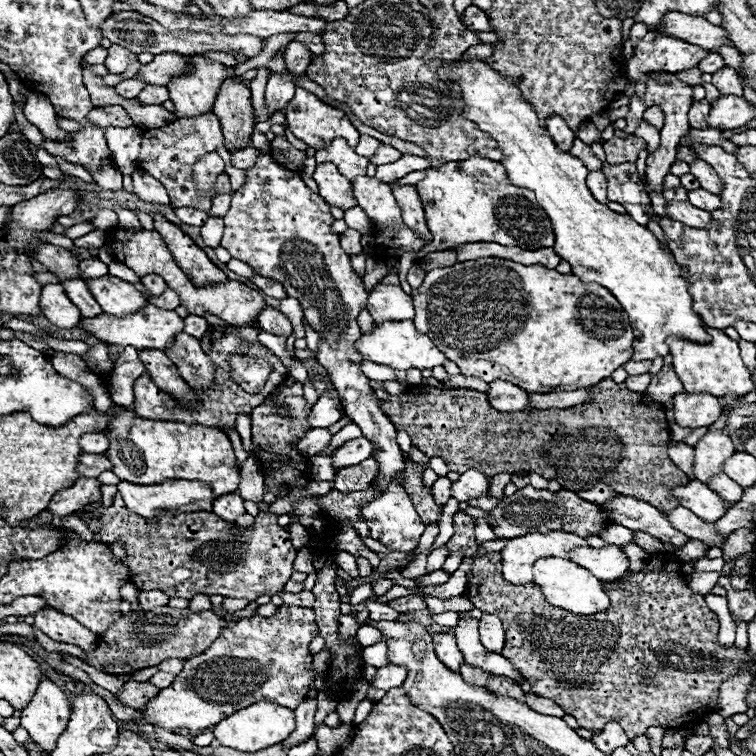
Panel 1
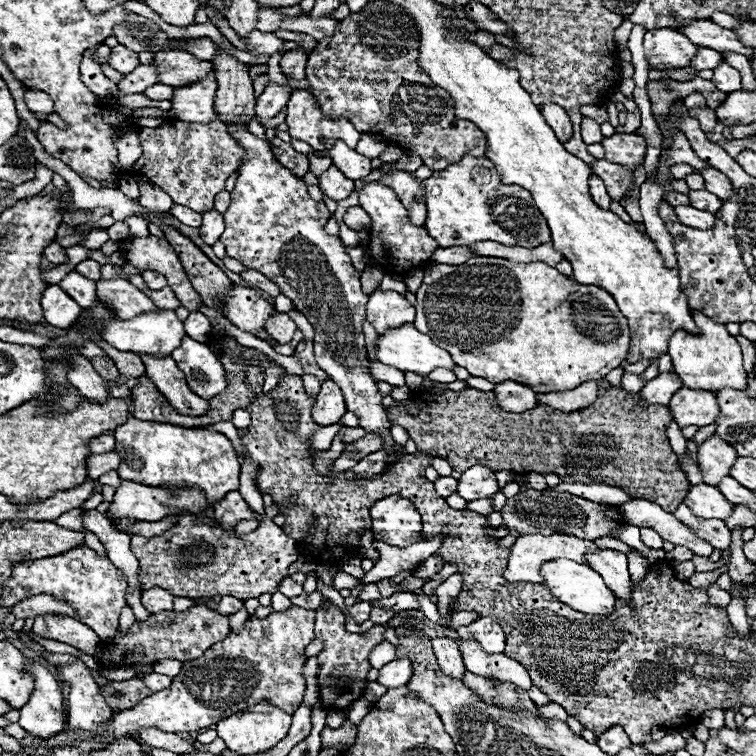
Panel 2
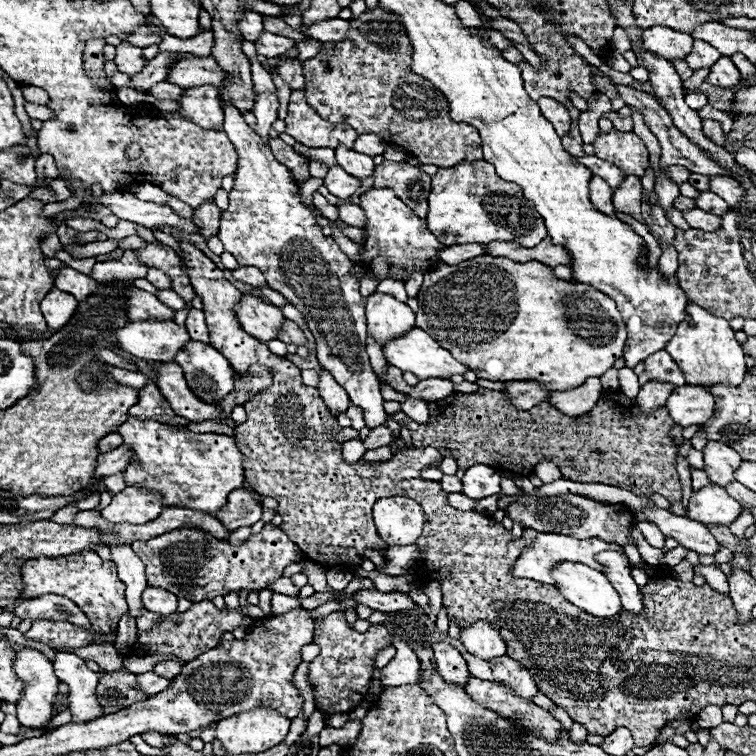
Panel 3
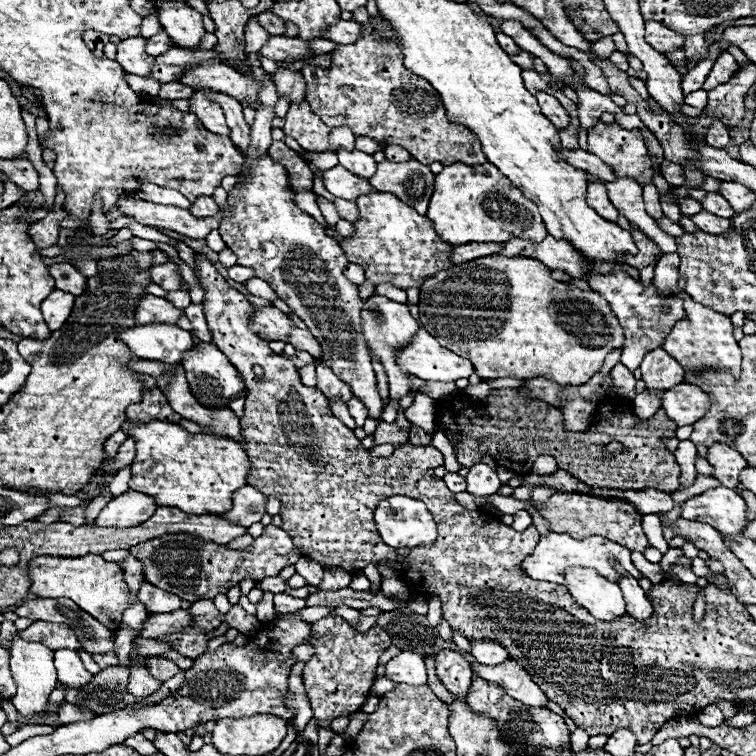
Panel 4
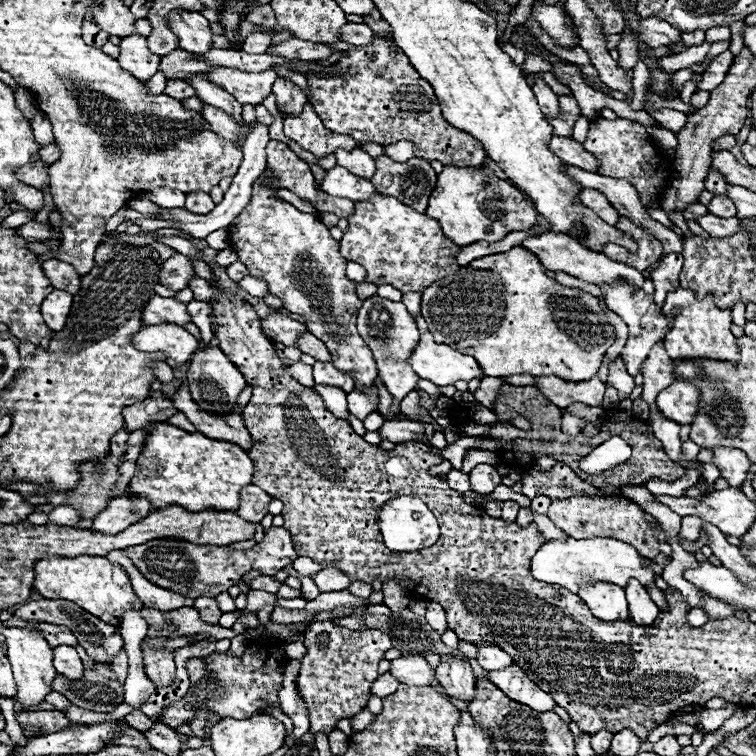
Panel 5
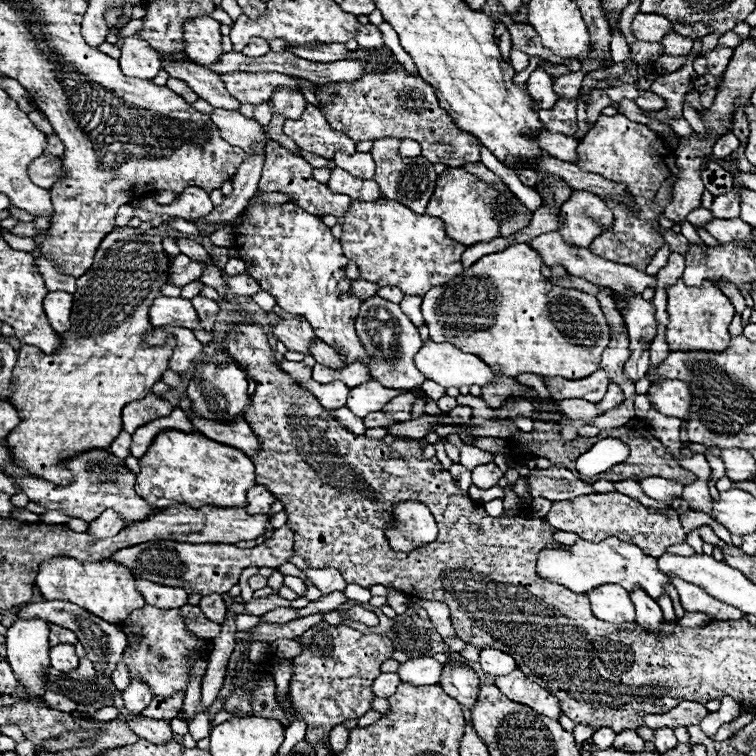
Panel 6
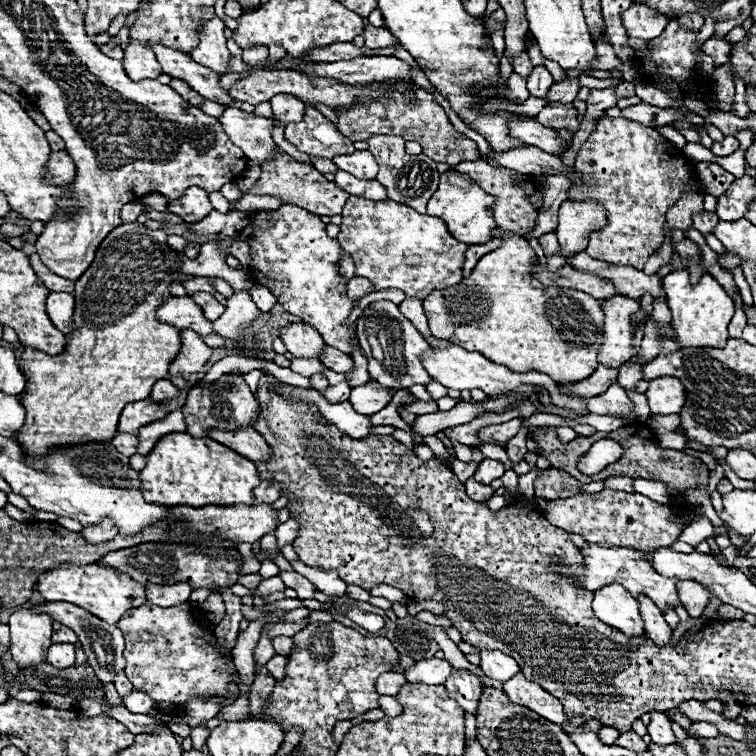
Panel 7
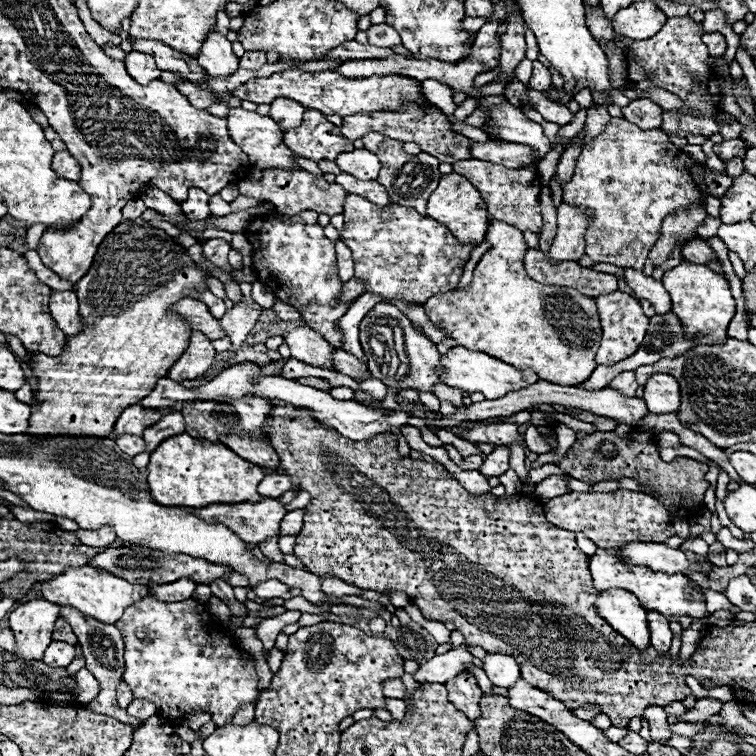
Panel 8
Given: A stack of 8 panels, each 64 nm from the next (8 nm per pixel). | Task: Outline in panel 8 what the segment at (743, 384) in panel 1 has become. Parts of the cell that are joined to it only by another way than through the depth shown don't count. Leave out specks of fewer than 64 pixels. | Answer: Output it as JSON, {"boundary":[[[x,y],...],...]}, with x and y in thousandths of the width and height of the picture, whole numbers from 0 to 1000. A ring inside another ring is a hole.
{"boundary":[[[899,347],[894,354],[878,362],[876,368],[878,381],[889,397],[889,413],[905,431],[905,447],[921,447],[923,455],[958,455],[960,452],[960,434],[974,413],[971,394],[966,389],[966,376],[934,354],[931,349]]]}

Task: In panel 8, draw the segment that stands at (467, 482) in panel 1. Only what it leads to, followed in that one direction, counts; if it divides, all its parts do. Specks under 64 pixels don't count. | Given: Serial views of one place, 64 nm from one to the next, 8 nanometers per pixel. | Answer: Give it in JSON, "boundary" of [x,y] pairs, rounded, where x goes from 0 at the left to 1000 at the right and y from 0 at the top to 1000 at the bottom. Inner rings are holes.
{"boundary":[[[659,590],[648,603],[640,606],[640,614],[635,616],[635,627],[640,627],[643,632],[667,627],[672,622],[672,603],[675,603],[675,593]]]}

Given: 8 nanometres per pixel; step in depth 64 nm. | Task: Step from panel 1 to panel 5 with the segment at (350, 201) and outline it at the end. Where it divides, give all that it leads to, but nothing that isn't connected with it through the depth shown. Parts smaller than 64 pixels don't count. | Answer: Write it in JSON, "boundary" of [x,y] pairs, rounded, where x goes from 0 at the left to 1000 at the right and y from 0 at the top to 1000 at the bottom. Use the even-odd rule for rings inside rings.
{"boundary":[[[450,220],[431,225],[426,251],[434,254],[437,259],[460,262],[460,265],[468,265],[468,267],[489,262],[497,254],[497,249],[492,246],[489,238],[471,235],[468,230],[460,230],[460,225],[455,225]]]}

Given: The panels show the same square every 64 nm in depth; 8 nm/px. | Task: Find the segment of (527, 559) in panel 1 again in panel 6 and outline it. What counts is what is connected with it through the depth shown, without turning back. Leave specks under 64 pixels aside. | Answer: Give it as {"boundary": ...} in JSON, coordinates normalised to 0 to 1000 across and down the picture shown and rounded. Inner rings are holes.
{"boundary":[[[802,712],[794,717],[762,714],[757,722],[722,722],[709,741],[709,759],[733,772],[743,772],[751,780],[767,786],[778,783],[794,772],[820,772],[828,780],[836,780],[841,772],[857,783],[865,794],[878,786],[878,772],[886,772],[881,759],[870,754],[868,738],[849,733],[847,725],[831,717],[820,717],[817,712]]]}

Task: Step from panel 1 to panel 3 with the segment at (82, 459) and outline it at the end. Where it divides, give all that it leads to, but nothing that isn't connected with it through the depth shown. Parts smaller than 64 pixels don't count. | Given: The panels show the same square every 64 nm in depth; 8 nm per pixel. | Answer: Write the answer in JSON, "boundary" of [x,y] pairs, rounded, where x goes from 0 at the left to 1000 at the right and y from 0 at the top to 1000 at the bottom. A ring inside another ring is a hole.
{"boundary":[[[156,590],[148,598],[130,601],[130,614],[127,614],[127,622],[124,622],[124,632],[135,632],[135,630],[161,624],[172,606],[175,606],[175,598],[167,590]]]}

